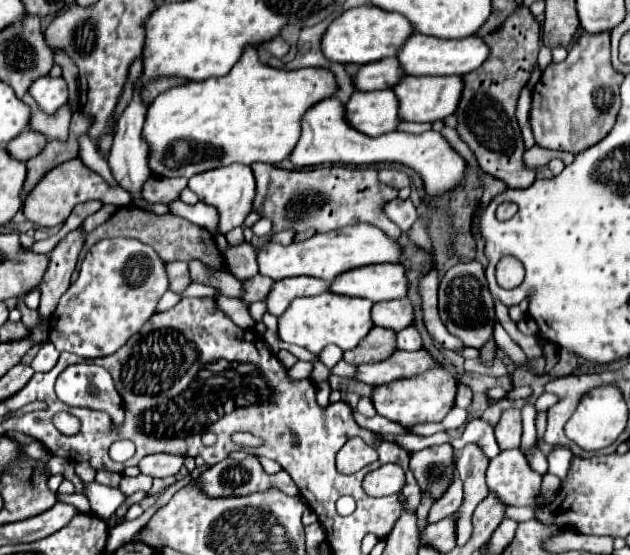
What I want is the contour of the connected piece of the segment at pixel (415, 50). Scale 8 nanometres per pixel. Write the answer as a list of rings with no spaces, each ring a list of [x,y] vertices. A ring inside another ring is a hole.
[[[413,33],[397,51],[397,61],[405,75],[465,75],[477,69],[487,55],[489,49],[481,37],[441,41],[437,37],[421,37],[421,33]]]

